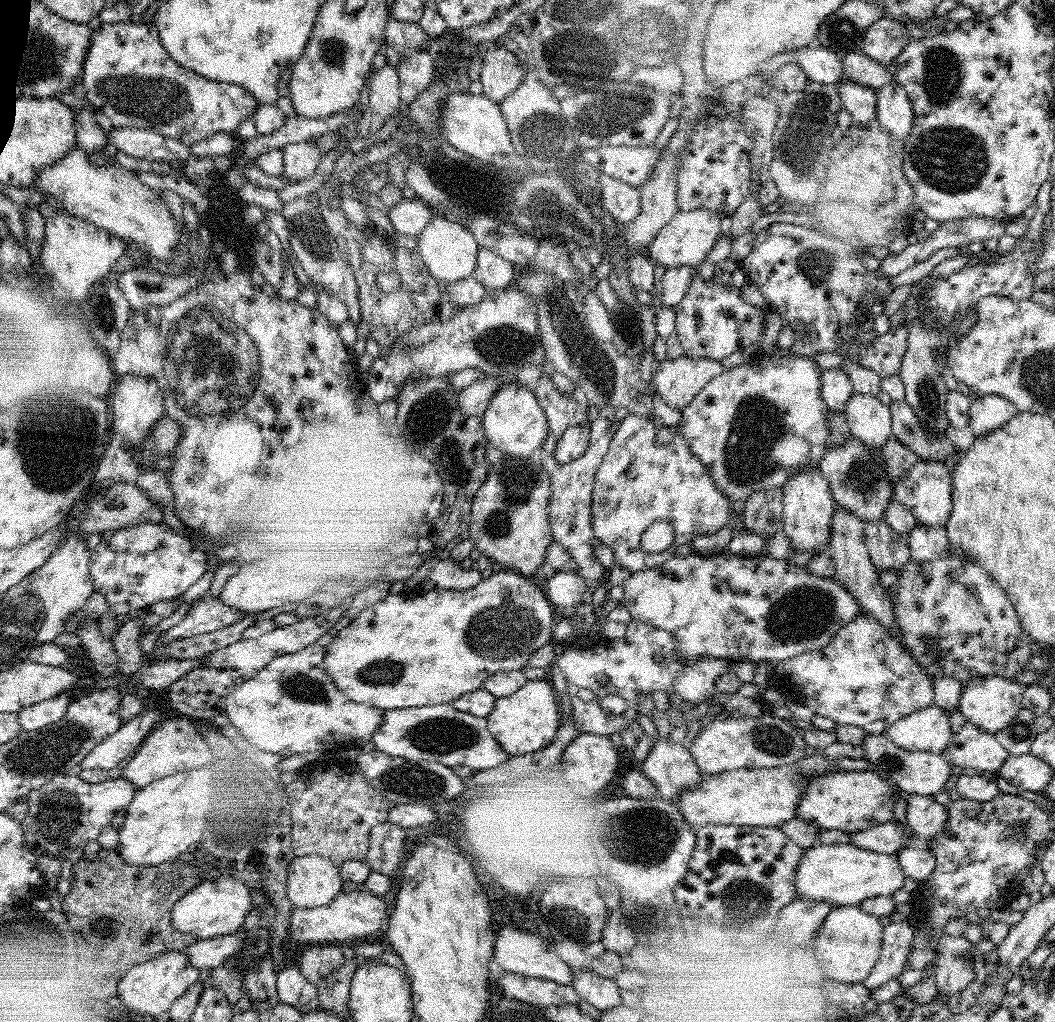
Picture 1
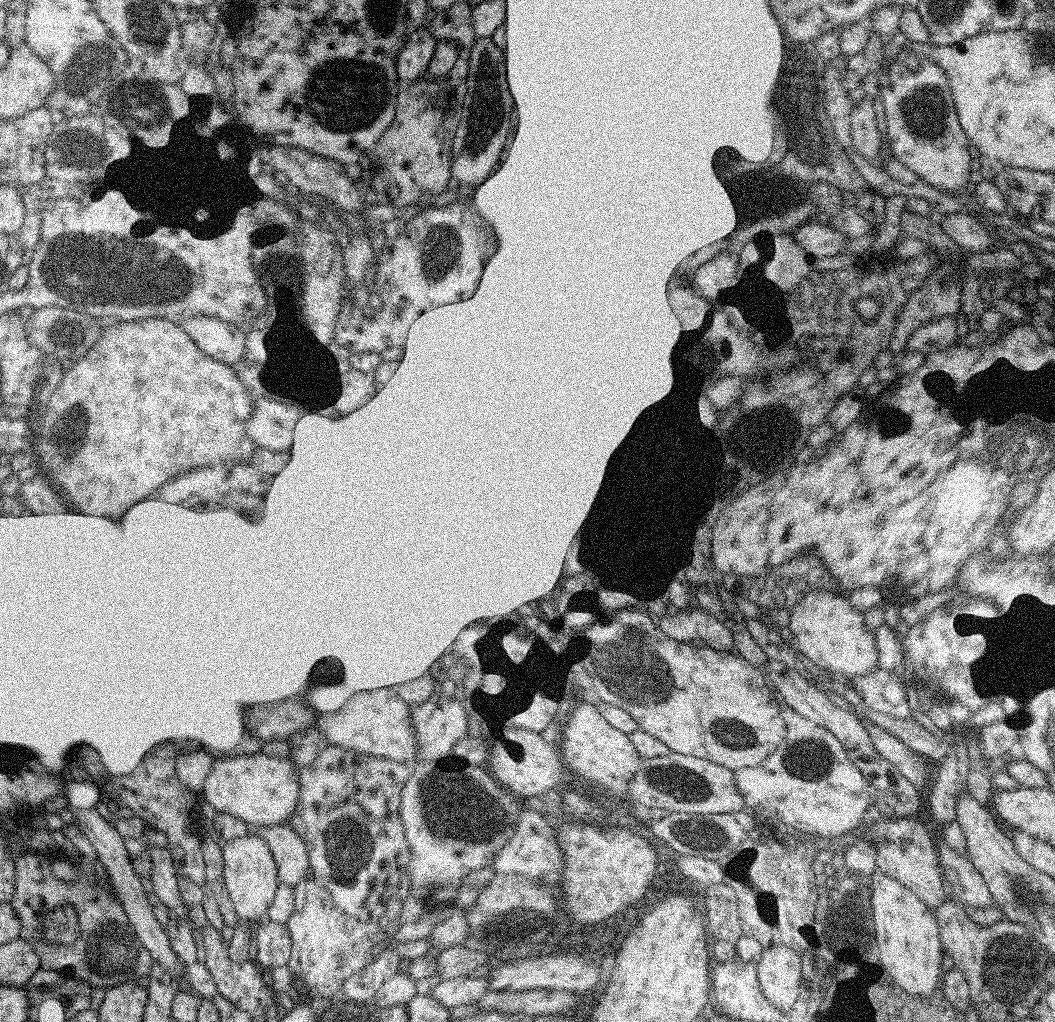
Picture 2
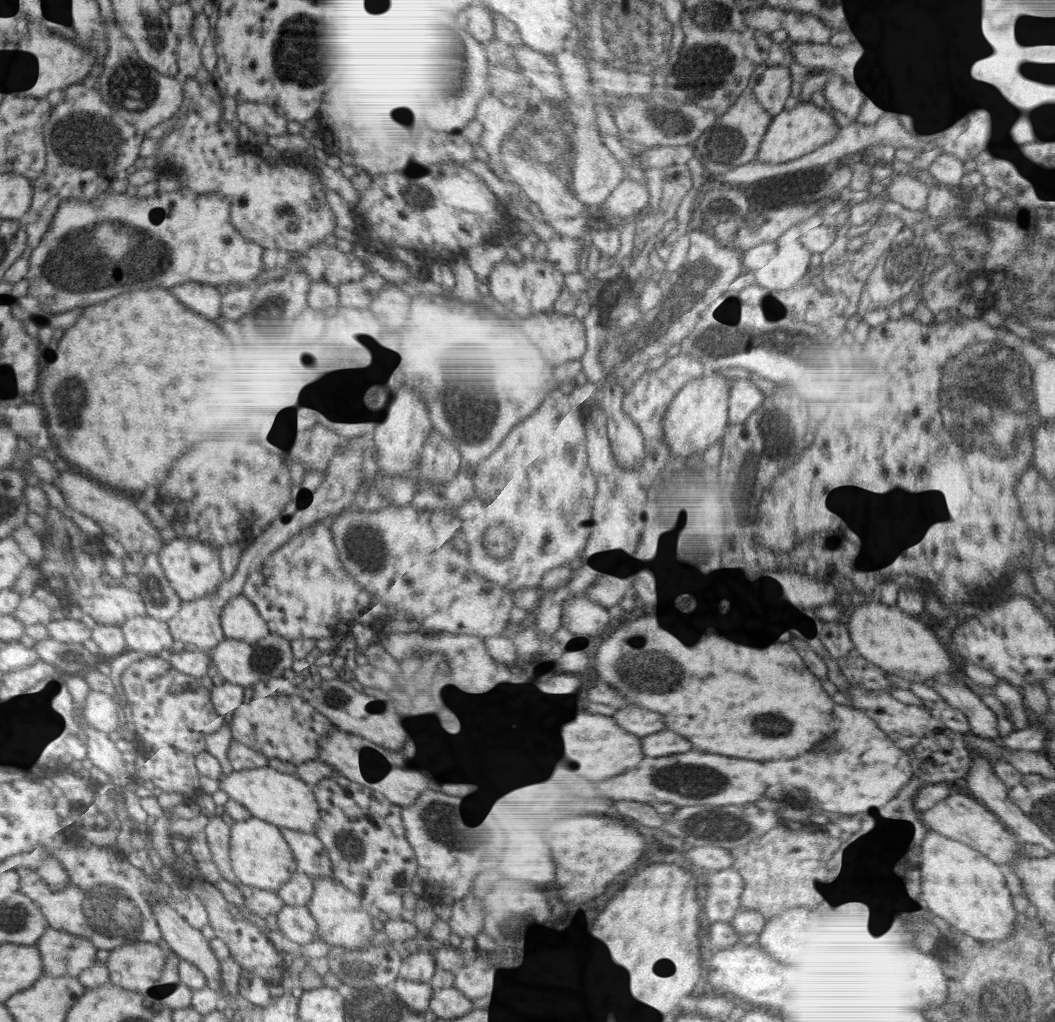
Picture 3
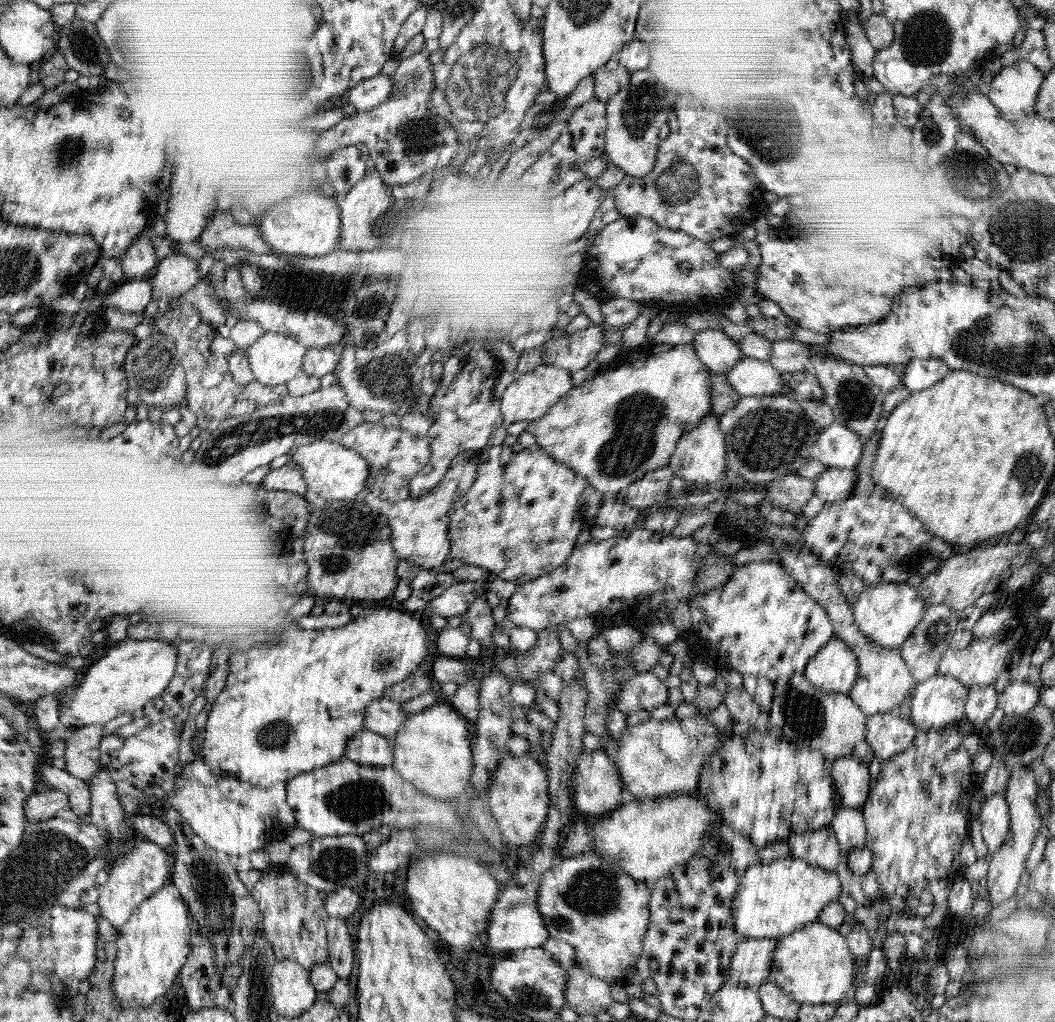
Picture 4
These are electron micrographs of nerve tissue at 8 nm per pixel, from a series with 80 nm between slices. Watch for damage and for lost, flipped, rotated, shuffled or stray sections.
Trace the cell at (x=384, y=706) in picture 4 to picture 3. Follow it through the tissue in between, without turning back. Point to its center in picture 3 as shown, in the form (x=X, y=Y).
(x=639, y=723)

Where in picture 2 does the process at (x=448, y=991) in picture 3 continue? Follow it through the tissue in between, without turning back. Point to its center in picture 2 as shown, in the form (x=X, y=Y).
(x=426, y=1016)

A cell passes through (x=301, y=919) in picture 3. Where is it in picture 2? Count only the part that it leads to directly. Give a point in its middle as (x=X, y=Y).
(x=272, y=945)

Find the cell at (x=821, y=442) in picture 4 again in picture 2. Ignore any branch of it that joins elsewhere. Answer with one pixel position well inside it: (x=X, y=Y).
(x=277, y=427)

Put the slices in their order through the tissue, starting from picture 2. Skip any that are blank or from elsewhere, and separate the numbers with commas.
2, 1, 3, 4

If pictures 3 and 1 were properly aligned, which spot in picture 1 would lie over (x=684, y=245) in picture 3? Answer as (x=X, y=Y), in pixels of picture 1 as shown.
(x=567, y=254)

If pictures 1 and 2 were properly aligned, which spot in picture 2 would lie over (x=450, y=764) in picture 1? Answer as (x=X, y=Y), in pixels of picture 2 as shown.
(x=676, y=808)

